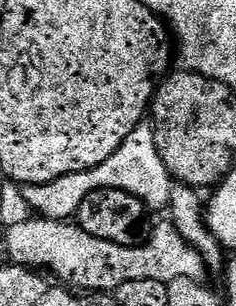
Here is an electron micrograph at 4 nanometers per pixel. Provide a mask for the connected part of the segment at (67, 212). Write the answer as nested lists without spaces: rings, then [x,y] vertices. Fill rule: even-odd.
[[[144,121],[135,128],[121,147],[105,161],[89,171],[77,172],[73,175],[62,176],[53,183],[24,186],[23,193],[32,212],[51,221],[64,221],[74,218],[80,209],[85,196],[93,191],[117,189],[137,195],[146,203],[148,210],[163,210],[170,206],[171,193],[174,186],[171,172],[165,167],[160,152],[156,147],[155,130],[150,122]]]

